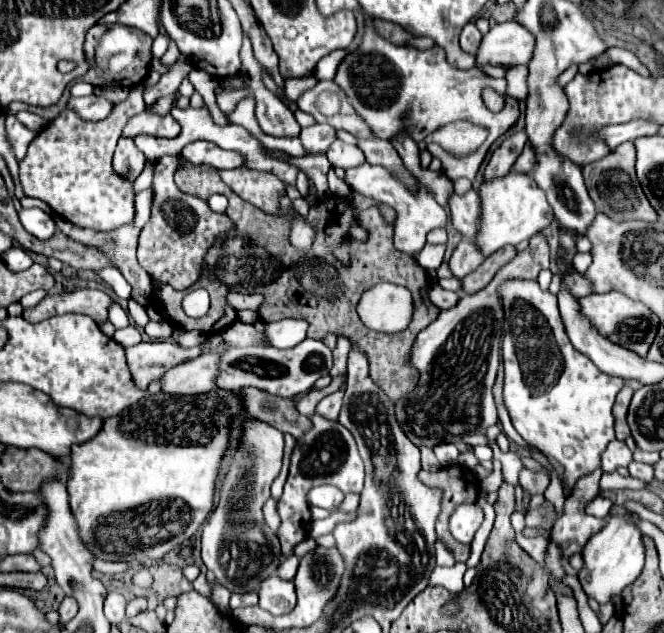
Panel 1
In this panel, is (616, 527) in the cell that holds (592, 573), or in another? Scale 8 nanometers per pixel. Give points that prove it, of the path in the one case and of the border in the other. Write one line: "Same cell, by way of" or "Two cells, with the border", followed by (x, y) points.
Same cell, by way of (605, 551)

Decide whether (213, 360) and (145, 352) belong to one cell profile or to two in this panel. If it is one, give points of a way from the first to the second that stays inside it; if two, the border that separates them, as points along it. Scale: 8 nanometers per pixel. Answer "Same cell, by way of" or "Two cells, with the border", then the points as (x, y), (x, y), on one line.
Two cells, with the border (160, 381), (170, 369), (186, 361), (198, 358), (200, 353), (203, 352)

